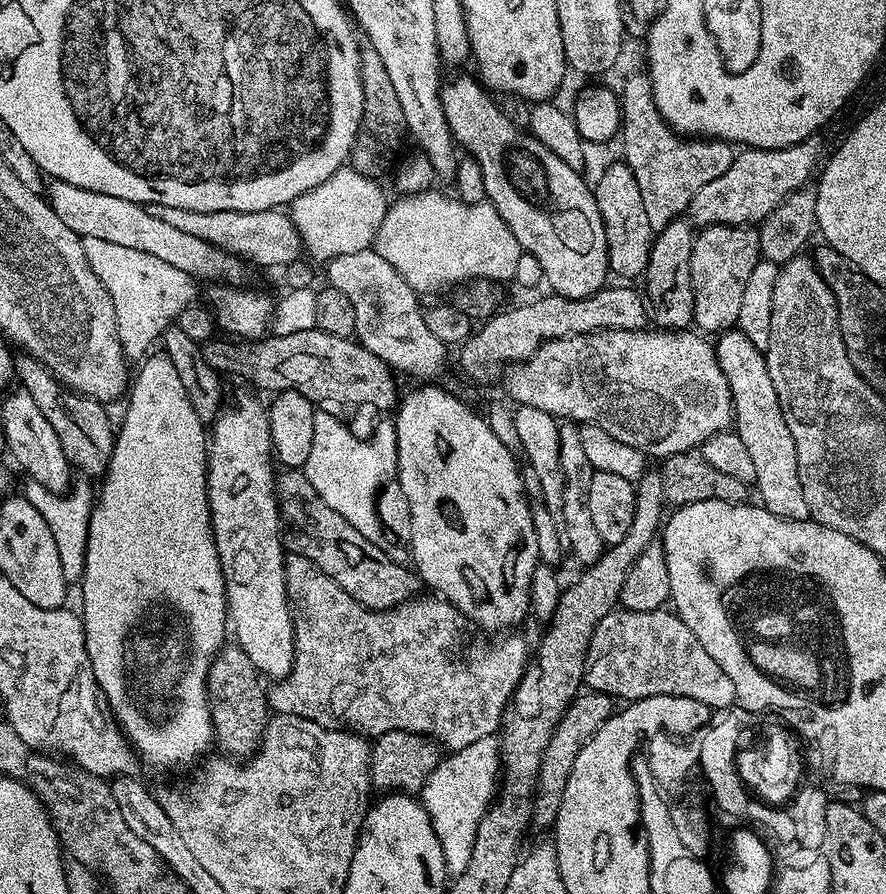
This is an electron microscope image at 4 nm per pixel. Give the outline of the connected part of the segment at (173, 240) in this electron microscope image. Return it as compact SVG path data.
M49 179L46 199L54 214L74 234L81 238L102 238L102 242L114 242L117 246L130 246L130 250L142 250L142 254L154 254L170 266L178 266L187 276L212 282L232 282L236 276L237 257L225 248L214 246L194 234L185 234L175 226L154 218L143 204L135 204L126 198L114 198L114 194L98 194L98 190L82 190L82 186L70 186L70 182Z

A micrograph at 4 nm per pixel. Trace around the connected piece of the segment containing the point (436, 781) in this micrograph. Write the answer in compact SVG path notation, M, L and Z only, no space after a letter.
M496 736L478 738L478 742L470 742L470 746L445 755L418 793L426 814L430 814L438 842L442 842L442 854L453 877L460 876L466 870L466 862L470 862L478 824L492 805L501 772L499 739Z

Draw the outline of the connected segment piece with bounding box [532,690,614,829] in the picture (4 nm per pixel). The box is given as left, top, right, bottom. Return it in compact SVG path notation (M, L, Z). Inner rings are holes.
M581 691L568 703L562 718L556 723L554 734L550 734L550 742L546 742L546 750L542 754L542 766L538 766L536 790L532 793L532 824L535 827L551 829L556 822L558 806L562 806L562 794L566 794L566 778L570 778L570 770L574 770L574 758L578 758L578 750L590 742L614 711L613 697L605 692Z

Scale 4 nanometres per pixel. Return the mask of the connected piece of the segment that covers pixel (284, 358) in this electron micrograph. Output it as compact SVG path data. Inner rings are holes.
M315 327L288 335L270 334L255 341L216 339L209 338L201 343L203 361L221 374L242 376L268 394L294 389L314 404L334 402L372 406L370 408L378 412L397 407L400 393L395 373L384 360L351 337L332 335Z

